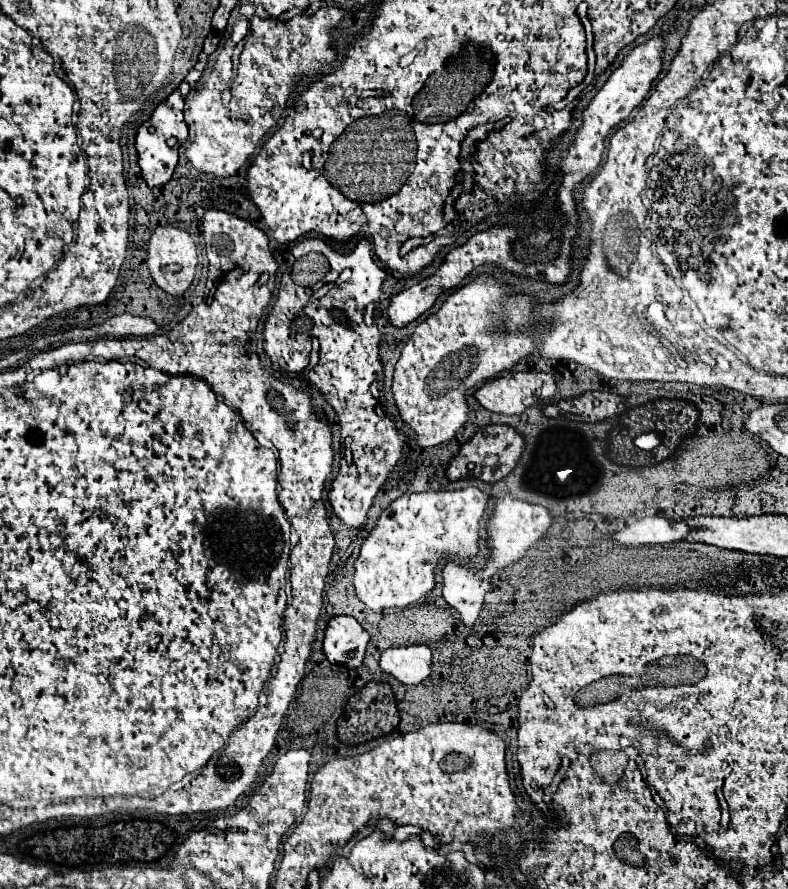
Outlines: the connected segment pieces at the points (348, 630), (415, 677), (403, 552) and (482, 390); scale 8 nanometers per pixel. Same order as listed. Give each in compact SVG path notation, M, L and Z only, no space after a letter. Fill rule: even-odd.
M339 615L333 617L325 629L323 653L327 661L333 665L345 665L349 669L357 669L363 661L367 643L369 643L369 635L357 623L357 619ZM349 651L355 651L355 655L349 657Z
M425 645L385 649L379 657L379 667L403 685L417 685L431 673L431 649Z
M477 487L439 493L405 493L395 499L377 519L369 537L363 541L355 561L355 595L371 611L407 607L433 589L435 563L445 553L461 561L477 555L479 521L487 499Z
M517 371L487 381L475 391L475 399L493 413L521 415L527 407L551 399L557 393L553 375L539 371Z

